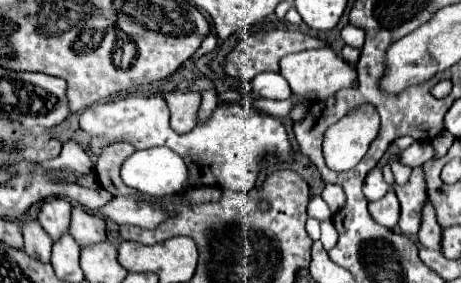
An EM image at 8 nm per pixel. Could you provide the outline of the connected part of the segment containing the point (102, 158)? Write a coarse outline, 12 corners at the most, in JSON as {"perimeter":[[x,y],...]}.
{"perimeter":[[110,144],[98,156],[96,176],[114,194],[138,194],[120,180],[134,146]]}

